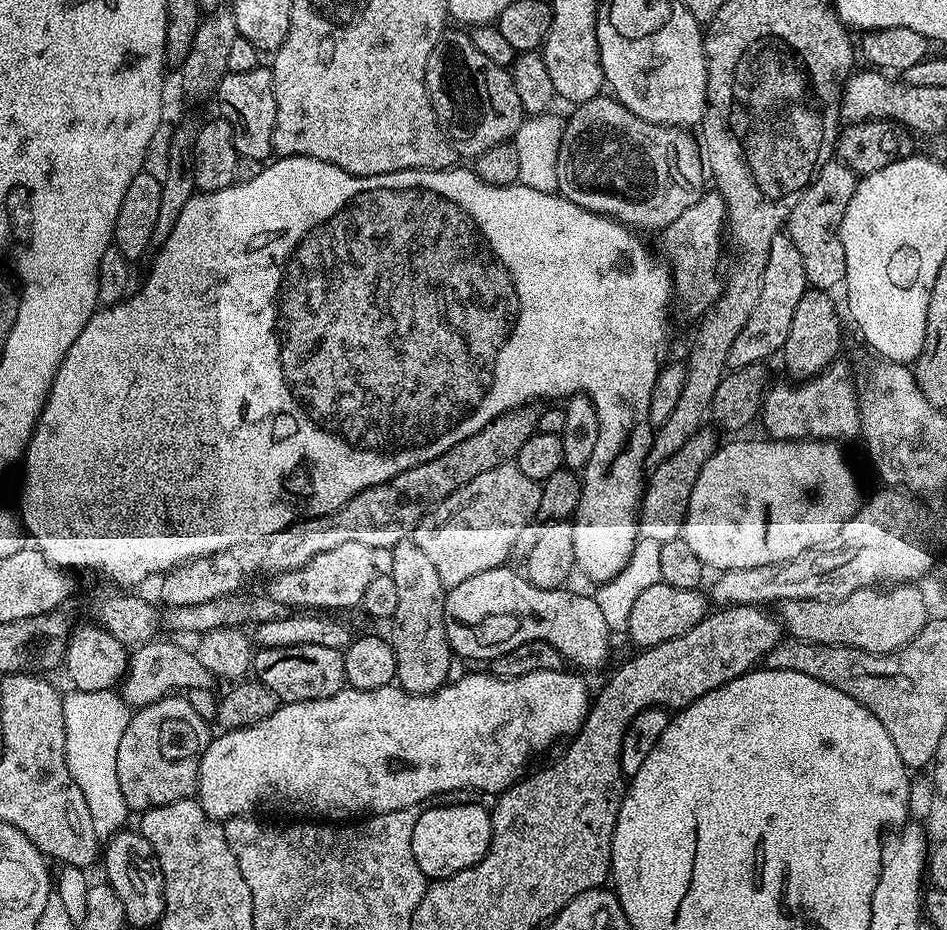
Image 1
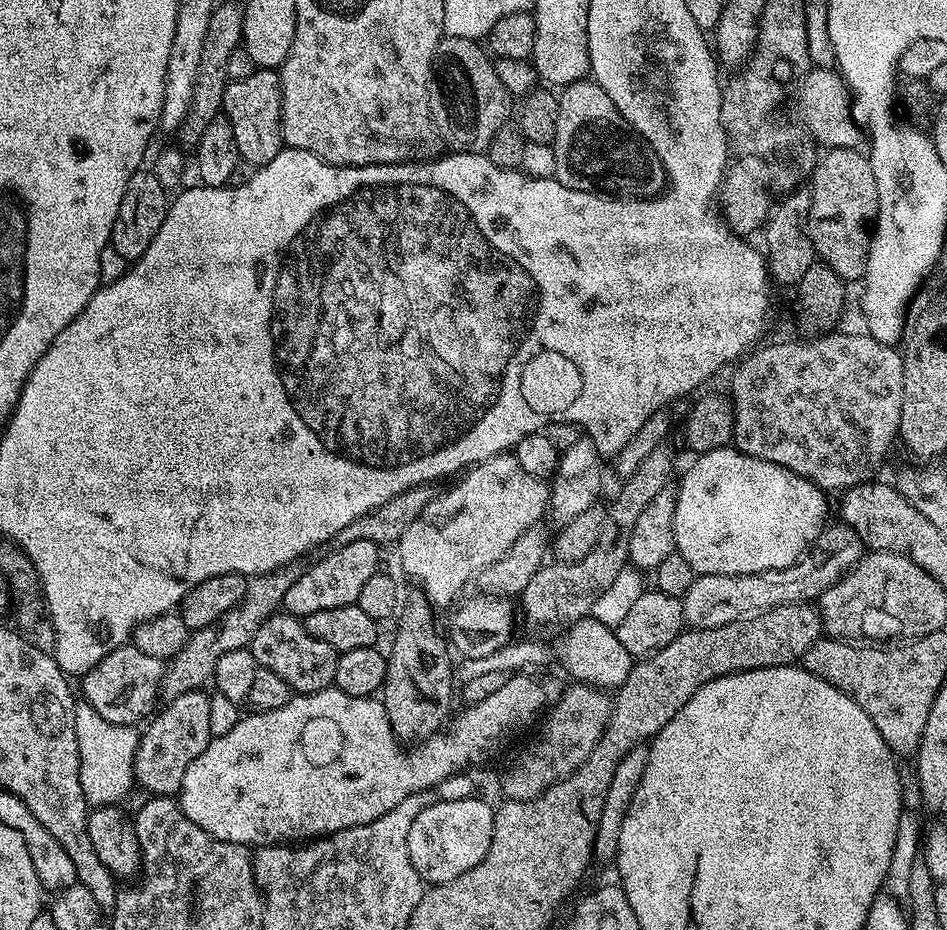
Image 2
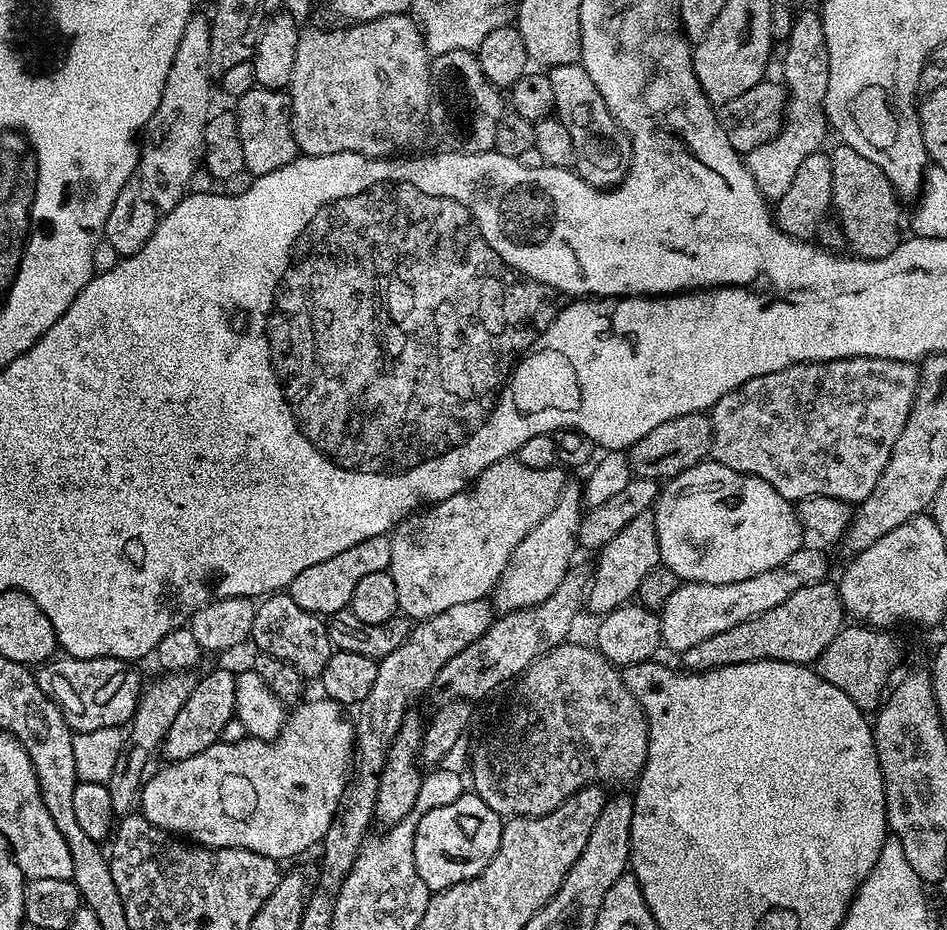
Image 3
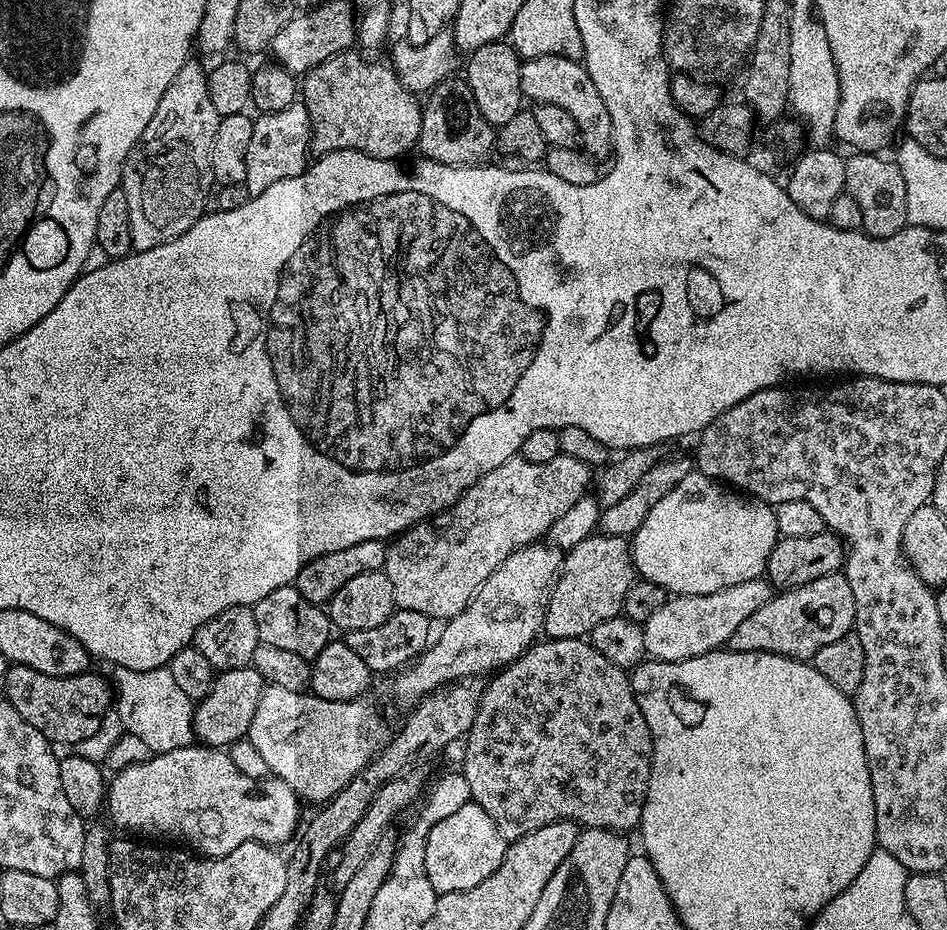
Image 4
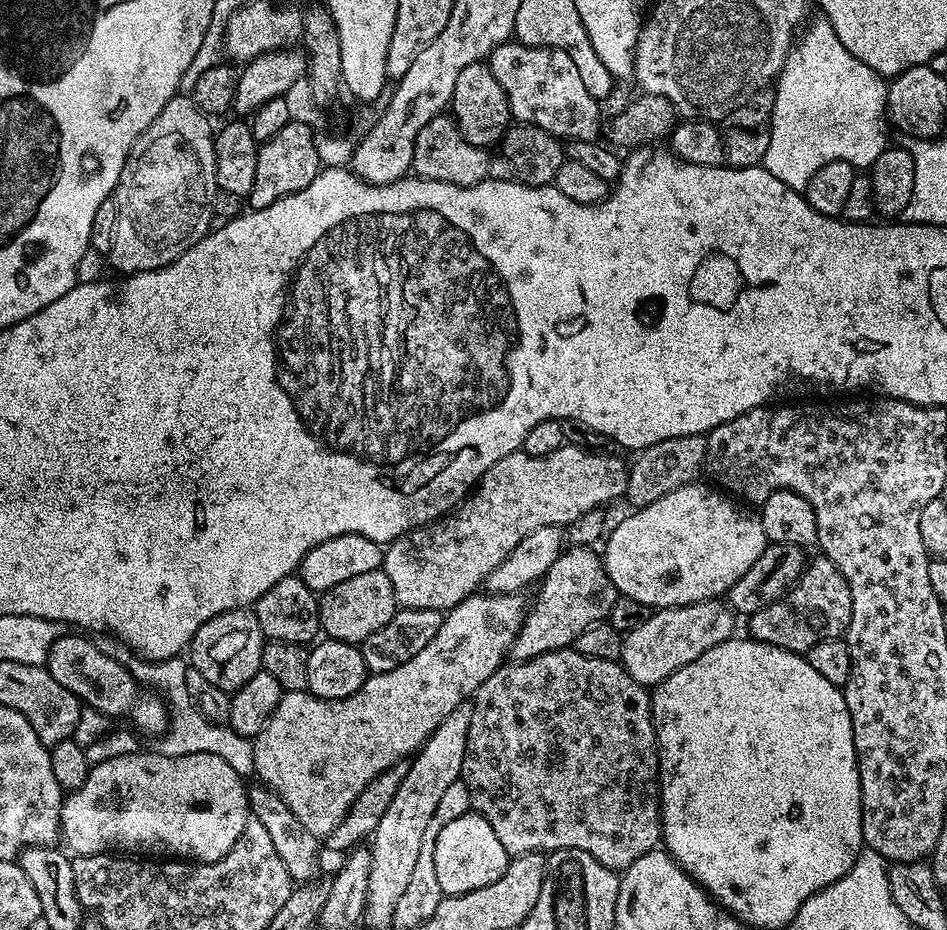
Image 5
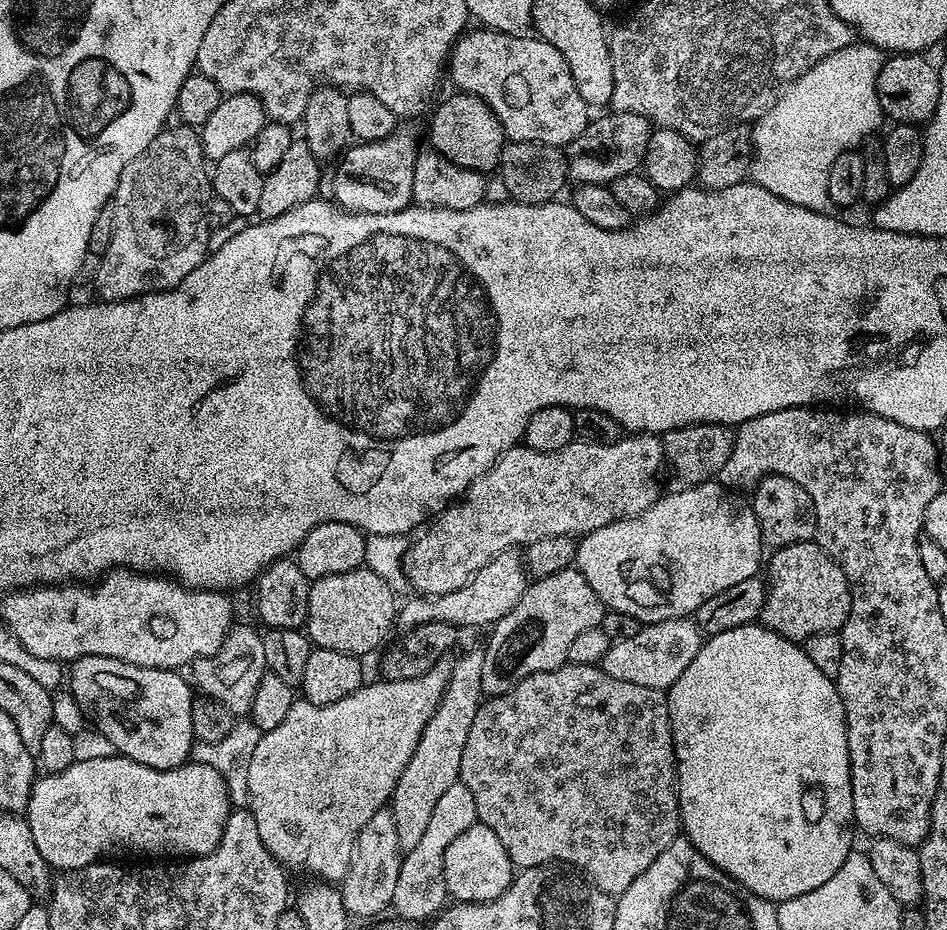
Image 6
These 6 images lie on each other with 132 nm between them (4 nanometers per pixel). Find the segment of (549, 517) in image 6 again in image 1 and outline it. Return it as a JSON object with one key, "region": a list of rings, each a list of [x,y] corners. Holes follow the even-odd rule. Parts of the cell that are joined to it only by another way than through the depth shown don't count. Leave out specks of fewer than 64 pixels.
{"region":[[[509,462],[478,474],[478,478],[466,482],[466,486],[420,519],[414,533],[415,542],[438,570],[445,589],[454,588],[491,567],[509,563],[518,534],[536,520],[540,490],[537,481],[526,478],[517,464]]]}

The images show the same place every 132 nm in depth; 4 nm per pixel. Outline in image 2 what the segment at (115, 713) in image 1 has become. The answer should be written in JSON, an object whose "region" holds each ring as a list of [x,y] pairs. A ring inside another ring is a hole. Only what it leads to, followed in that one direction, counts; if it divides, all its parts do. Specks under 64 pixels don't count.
{"region":[[[77,703],[74,726],[78,734],[78,754],[80,755],[80,781],[82,794],[89,805],[119,805],[120,799],[134,788],[134,758],[138,750],[140,732],[131,724],[106,722],[98,710],[89,704]]]}

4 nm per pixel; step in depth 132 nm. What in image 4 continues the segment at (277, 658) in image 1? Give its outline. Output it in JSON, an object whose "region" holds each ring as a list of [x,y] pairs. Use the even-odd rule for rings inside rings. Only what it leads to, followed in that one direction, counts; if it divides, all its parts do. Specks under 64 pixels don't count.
{"region":[[[292,584],[270,590],[270,594],[251,605],[251,609],[254,626],[258,626],[260,643],[302,654],[302,658],[310,662],[315,660],[318,654],[322,654],[324,647],[333,639],[334,629],[327,611],[321,605],[302,598],[302,594]]]}

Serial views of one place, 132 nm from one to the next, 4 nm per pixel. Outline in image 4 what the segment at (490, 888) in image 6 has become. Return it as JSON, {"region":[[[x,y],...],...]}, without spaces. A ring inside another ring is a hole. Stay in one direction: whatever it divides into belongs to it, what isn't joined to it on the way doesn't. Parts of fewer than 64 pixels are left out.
{"region":[[[474,802],[461,806],[456,813],[442,818],[442,822],[438,822],[438,826],[434,826],[426,838],[426,874],[430,878],[430,886],[434,886],[437,894],[461,892],[478,886],[478,882],[490,878],[490,874],[498,870],[505,847],[506,841],[502,838],[502,834],[498,834],[498,826],[494,826],[490,814],[486,814],[482,806]]]}

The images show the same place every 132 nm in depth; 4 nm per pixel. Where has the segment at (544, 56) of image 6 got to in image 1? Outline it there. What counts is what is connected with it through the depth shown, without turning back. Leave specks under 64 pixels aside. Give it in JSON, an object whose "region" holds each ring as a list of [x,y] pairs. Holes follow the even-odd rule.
{"region":[[[601,94],[575,105],[564,120],[564,133],[556,163],[556,186],[559,195],[591,212],[611,216],[633,230],[663,230],[679,218],[682,210],[694,206],[706,191],[706,164],[701,149],[680,126],[652,124],[630,114],[611,94]]]}

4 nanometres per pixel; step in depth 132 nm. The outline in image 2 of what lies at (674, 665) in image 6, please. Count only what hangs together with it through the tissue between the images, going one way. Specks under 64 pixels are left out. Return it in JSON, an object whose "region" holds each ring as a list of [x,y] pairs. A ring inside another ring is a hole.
{"region":[[[825,527],[824,531],[807,552],[790,566],[778,570],[766,570],[758,574],[710,574],[697,575],[690,590],[682,597],[684,622],[689,629],[717,628],[730,626],[730,622],[749,620],[763,612],[769,612],[779,604],[812,602],[825,592],[831,584],[836,584],[862,555],[860,539],[851,528]]]}

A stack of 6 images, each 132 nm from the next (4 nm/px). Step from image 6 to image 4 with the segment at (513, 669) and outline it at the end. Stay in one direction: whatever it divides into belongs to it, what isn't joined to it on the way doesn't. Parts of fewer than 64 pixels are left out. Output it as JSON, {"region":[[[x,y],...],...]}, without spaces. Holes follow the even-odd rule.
{"region":[[[603,534],[587,536],[578,542],[578,546],[563,553],[560,575],[548,596],[543,635],[554,640],[587,637],[594,626],[598,626],[598,622],[606,622],[621,615],[626,590],[630,590],[635,579],[637,574],[632,567],[632,549],[625,537]]]}

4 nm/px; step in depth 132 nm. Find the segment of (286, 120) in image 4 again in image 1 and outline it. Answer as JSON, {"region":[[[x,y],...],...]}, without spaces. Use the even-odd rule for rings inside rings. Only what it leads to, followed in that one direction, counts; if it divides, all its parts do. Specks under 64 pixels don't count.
{"region":[[[261,66],[241,72],[228,71],[216,87],[215,100],[220,107],[219,115],[226,122],[230,122],[236,155],[267,161],[273,155],[272,139],[276,121],[276,99],[271,67]]]}

